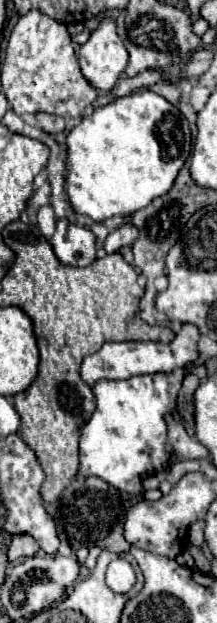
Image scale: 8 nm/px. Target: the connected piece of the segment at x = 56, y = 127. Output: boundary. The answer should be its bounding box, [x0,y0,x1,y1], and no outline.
[36,114,66,134]

